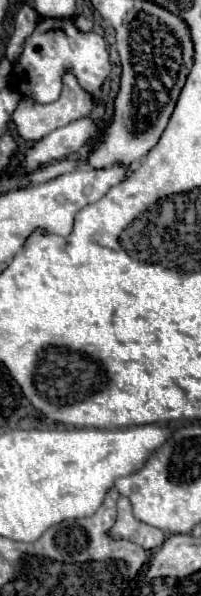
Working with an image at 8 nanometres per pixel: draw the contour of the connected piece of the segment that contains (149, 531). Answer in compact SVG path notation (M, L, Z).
M119 497L119 501L117 501L117 521L111 529L111 535L133 541L133 543L141 545L143 549L161 547L161 543L167 537L165 531L161 531L157 527L149 527L147 523L141 523L139 519L135 519L133 511L131 511L131 503L125 497Z

